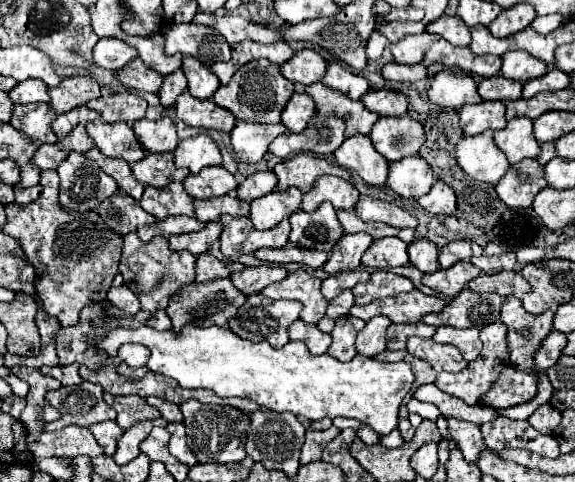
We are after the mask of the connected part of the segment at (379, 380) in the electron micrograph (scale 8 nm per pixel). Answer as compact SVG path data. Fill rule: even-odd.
M186 324L180 332L164 330L158 332L150 326L140 326L136 330L130 328L118 328L118 330L106 330L102 336L86 336L86 342L94 348L104 350L108 356L116 356L118 348L126 342L138 342L150 348L150 358L146 364L148 369L158 374L164 374L172 380L176 380L182 388L206 388L212 390L218 396L240 396L250 398L262 408L270 408L274 412L292 412L302 420L322 420L322 418L356 418L362 424L374 428L378 434L390 434L398 424L398 406L402 398L410 392L414 374L410 370L410 364L406 362L378 362L374 358L366 358L362 354L354 356L350 362L340 362L332 358L330 354L314 356L302 342L288 342L282 348L272 348L266 342L250 342L240 336L236 336L226 326L196 326Z

